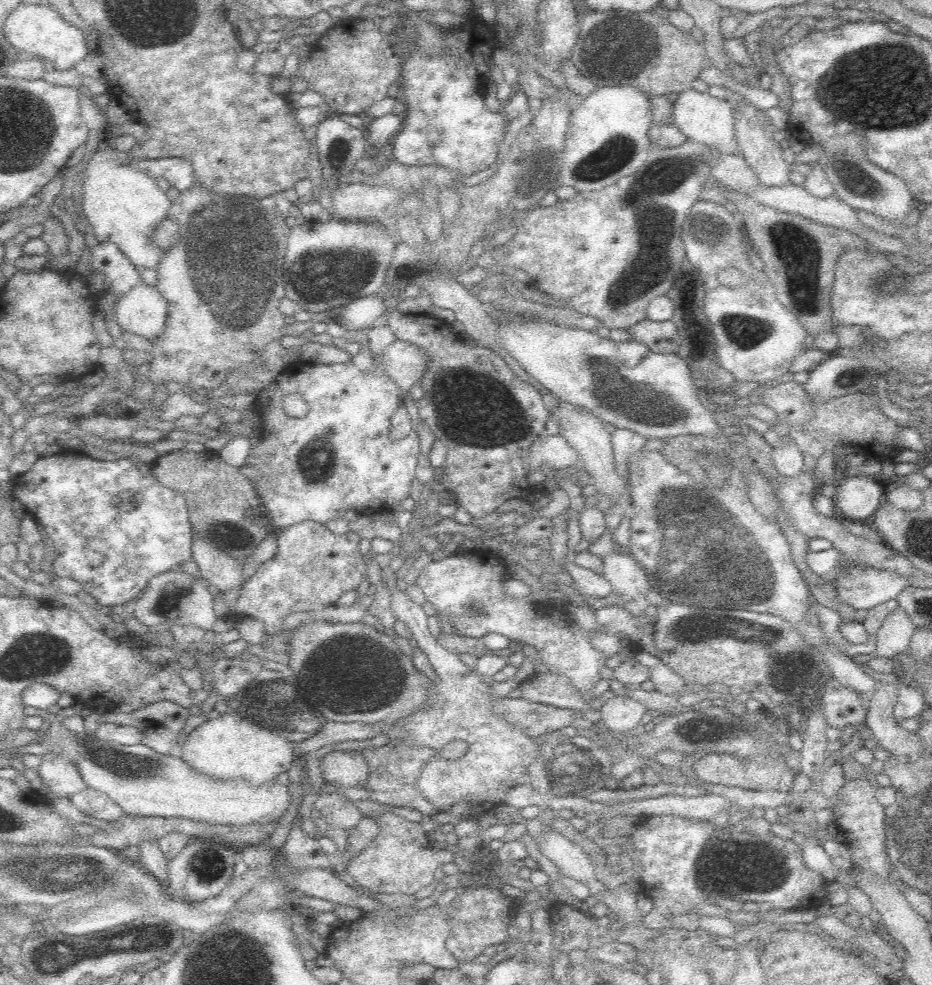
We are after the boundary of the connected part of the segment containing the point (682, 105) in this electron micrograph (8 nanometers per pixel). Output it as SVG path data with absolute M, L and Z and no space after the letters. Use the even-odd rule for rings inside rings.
M692 88L677 93L675 96L676 100L673 100L674 125L688 140L702 143L719 153L741 154L739 144L736 141L734 106L728 100L713 97L707 92L698 92Z

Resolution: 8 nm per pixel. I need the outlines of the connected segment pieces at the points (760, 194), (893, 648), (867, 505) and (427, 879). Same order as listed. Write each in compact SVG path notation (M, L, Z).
M790 182L777 187L767 187L761 184L752 190L748 190L748 194L760 204L774 206L774 202L780 202L780 210L784 210L784 212L798 214L804 218L816 220L817 223L846 229L850 233L863 236L864 226L857 217L858 211L842 202L836 195L818 200L818 198L810 196L804 188Z
M897 606L880 626L876 634L876 650L871 656L895 660L900 653L908 652L909 642L916 626L906 612Z
M868 473L845 477L836 484L836 489L836 510L841 510L844 518L854 522L874 514L883 501L885 491L878 477Z
M387 808L375 817L380 826L378 836L348 862L343 872L354 878L360 889L391 894L405 902L433 883L435 871L442 862L436 856L435 846L428 842L428 832L421 822L408 822Z

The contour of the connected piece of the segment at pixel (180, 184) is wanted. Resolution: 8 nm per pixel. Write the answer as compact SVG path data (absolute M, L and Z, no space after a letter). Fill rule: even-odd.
M170 157L141 159L138 163L146 174L154 178L162 176L169 182L170 186L178 188L180 192L190 188L196 181L193 175L193 168L188 160Z

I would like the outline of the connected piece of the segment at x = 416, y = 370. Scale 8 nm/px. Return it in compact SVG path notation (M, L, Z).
M394 340L384 350L383 368L386 375L396 384L402 388L404 392L410 390L414 384L420 384L423 375L427 372L429 358L426 352L419 348L416 344Z

